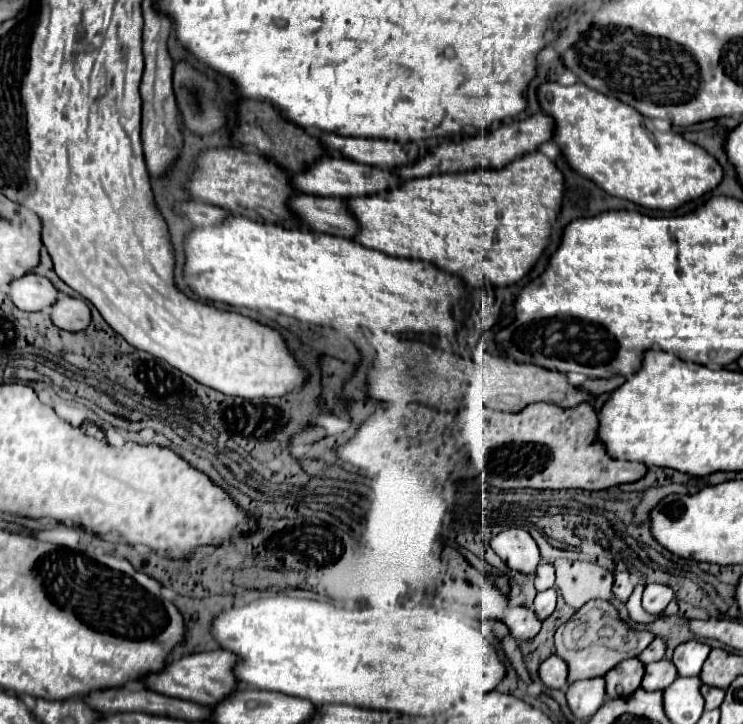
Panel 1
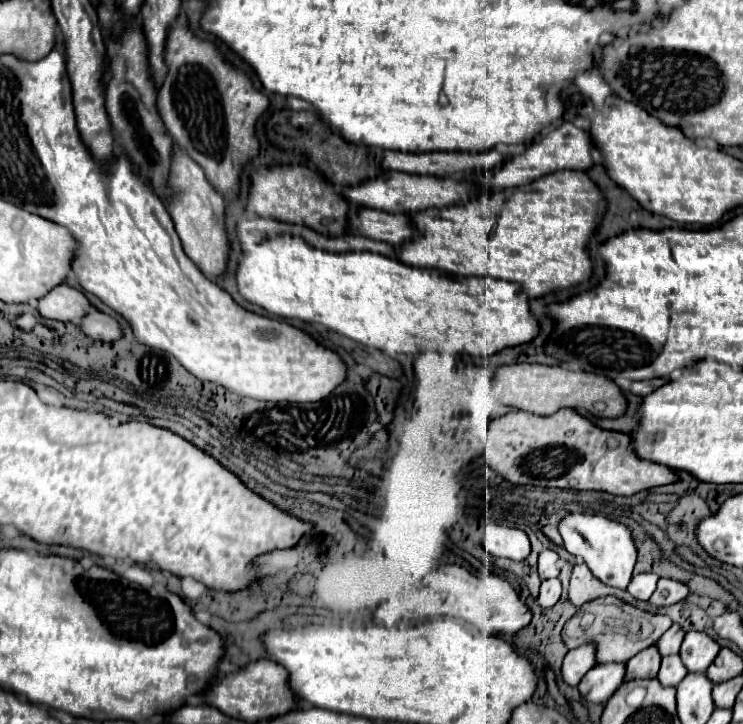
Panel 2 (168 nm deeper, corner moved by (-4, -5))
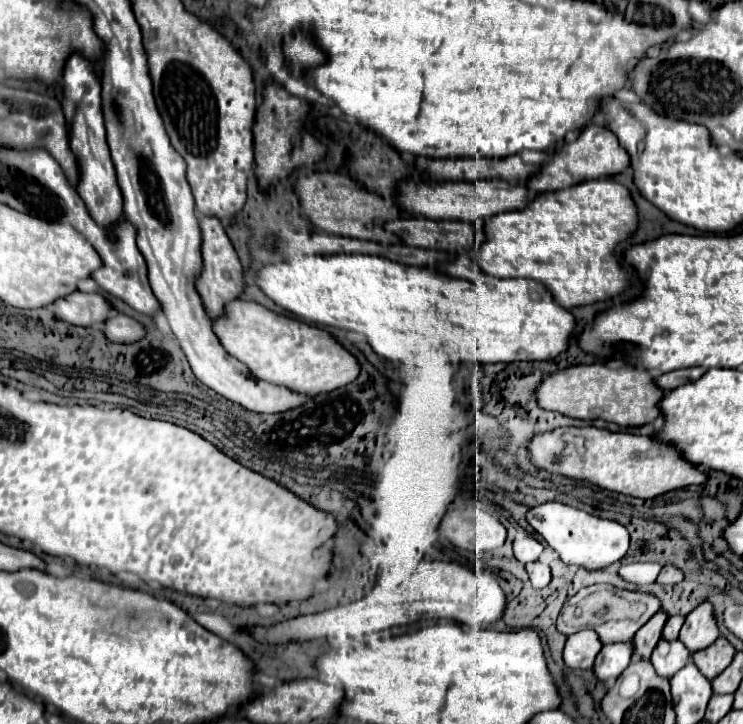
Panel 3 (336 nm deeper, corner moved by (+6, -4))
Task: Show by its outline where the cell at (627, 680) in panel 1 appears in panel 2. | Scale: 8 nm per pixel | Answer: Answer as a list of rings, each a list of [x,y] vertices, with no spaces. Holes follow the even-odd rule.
[[[650,645],[644,651],[640,651],[638,655],[634,655],[628,663],[626,663],[626,681],[634,679],[634,677],[656,677],[658,669],[660,669],[660,653],[658,653],[658,645]]]

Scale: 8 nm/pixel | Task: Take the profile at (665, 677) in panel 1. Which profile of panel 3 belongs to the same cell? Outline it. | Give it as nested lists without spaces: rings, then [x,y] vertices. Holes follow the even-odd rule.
[[[660,640],[652,652],[652,666],[658,676],[672,678],[688,662],[688,656],[690,652],[680,644],[680,640]]]

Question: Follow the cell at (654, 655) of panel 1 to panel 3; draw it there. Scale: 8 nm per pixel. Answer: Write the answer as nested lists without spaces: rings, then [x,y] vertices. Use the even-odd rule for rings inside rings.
[[[672,616],[672,618],[668,618],[668,622],[666,622],[664,630],[662,630],[662,638],[666,638],[666,640],[678,638],[678,632],[680,632],[682,624],[684,624],[684,618],[682,618],[682,616]]]

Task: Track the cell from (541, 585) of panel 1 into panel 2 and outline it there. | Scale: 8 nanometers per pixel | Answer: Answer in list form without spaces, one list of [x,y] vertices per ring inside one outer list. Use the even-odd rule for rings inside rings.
[[[542,549],[538,555],[538,573],[542,579],[548,577],[558,577],[560,575],[560,567],[558,567],[558,553],[552,549]]]

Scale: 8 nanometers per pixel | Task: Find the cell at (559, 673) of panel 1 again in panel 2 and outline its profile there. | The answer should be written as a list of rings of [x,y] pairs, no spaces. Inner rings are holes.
[[[586,643],[580,645],[572,651],[568,651],[568,655],[564,657],[562,663],[562,677],[568,685],[578,685],[580,679],[596,665],[596,645],[594,643]]]

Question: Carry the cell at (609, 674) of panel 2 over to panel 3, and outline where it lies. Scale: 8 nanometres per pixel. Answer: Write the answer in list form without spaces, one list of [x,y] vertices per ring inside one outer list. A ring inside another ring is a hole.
[[[608,644],[598,652],[592,670],[598,682],[608,682],[610,678],[616,680],[626,670],[630,660],[632,660],[632,644]]]

